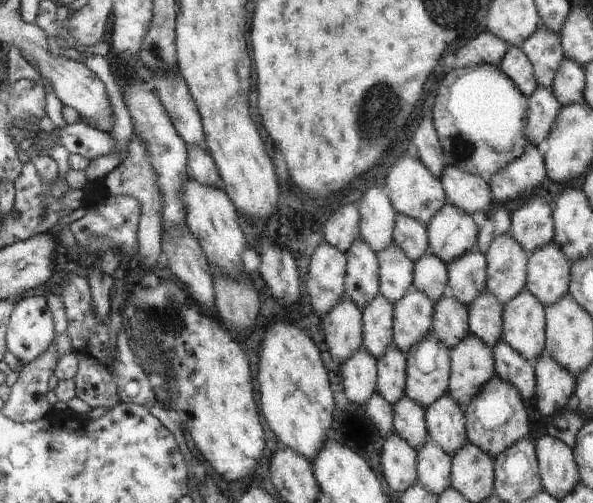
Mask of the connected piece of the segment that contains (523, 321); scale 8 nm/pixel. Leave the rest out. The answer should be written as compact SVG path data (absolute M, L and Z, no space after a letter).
M528 290L503 307L502 339L530 362L545 352L545 307Z

